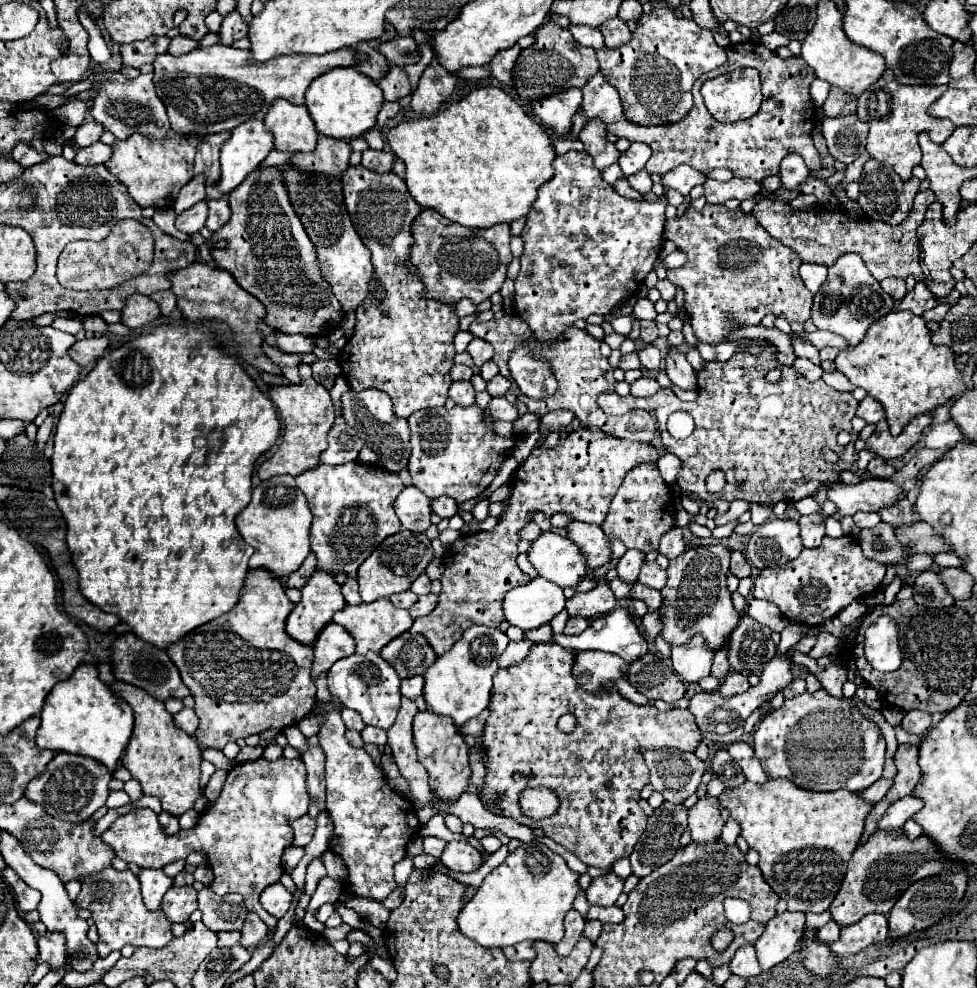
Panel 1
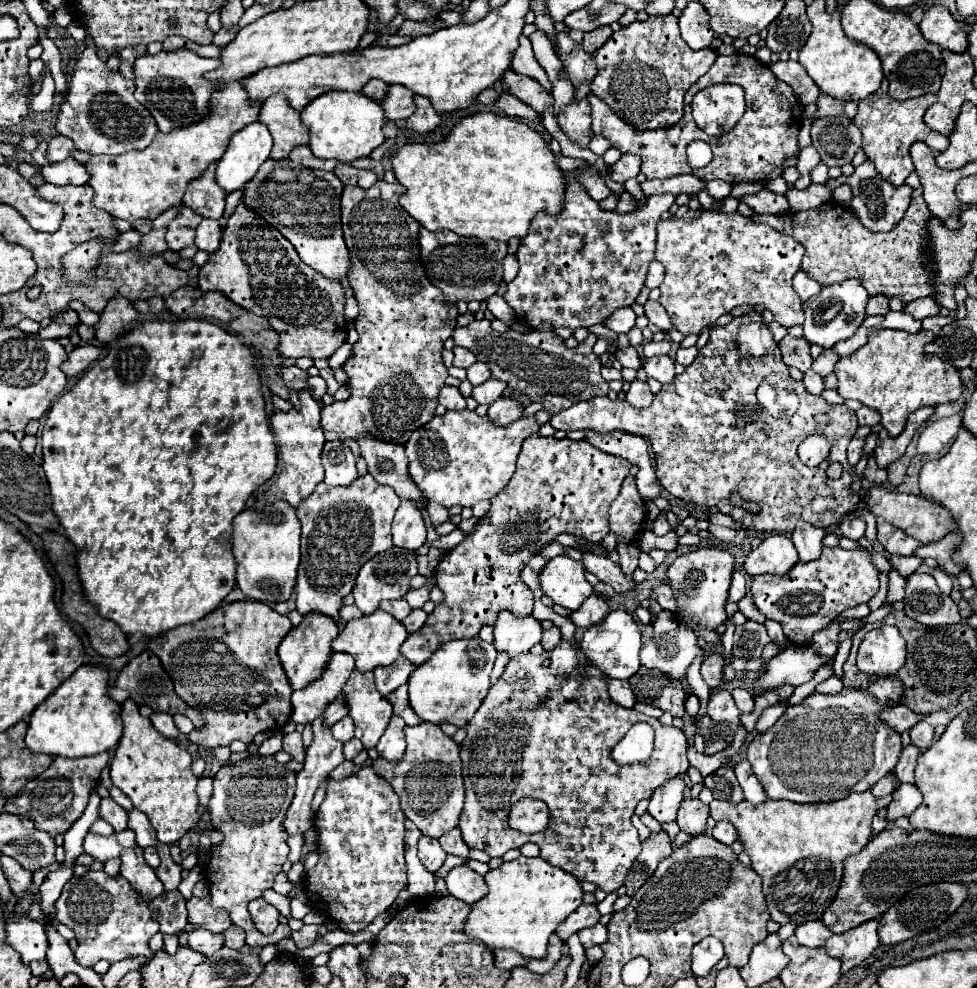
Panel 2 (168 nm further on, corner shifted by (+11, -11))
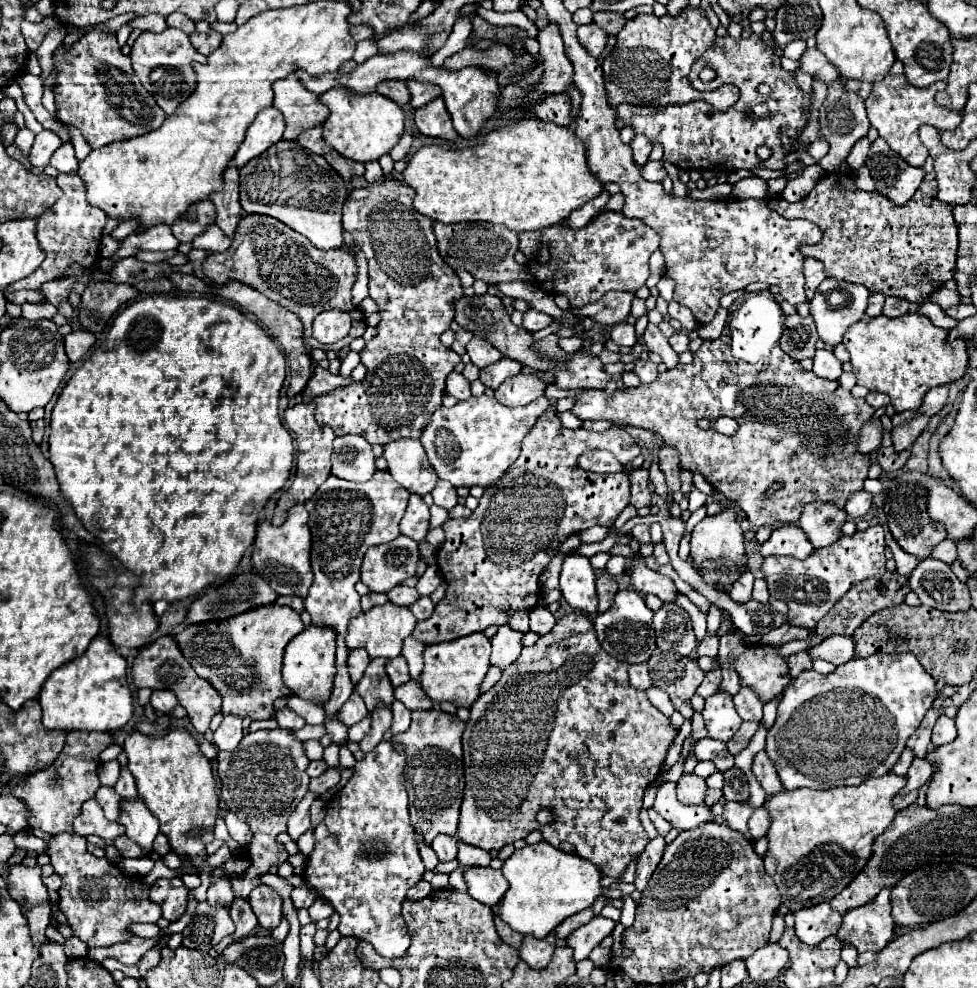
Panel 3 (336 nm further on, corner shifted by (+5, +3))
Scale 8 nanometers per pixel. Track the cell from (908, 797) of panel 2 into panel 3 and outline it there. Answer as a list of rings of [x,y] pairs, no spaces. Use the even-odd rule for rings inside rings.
[[[913,758],[913,764],[907,772],[907,786],[901,790],[903,794],[911,792],[911,790],[919,790],[933,774],[933,766],[929,764],[929,760],[925,758]]]

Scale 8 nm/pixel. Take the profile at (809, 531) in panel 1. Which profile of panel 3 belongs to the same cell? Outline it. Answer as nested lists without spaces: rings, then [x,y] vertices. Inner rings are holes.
[[[809,502],[803,508],[799,526],[815,548],[825,548],[841,538],[841,528],[847,518],[847,512],[833,502]]]

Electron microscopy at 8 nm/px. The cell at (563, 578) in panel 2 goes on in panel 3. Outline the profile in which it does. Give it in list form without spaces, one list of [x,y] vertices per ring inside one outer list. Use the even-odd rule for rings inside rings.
[[[569,554],[563,562],[559,590],[567,604],[575,610],[581,610],[587,616],[597,616],[597,590],[595,590],[595,572],[589,558],[579,554]]]

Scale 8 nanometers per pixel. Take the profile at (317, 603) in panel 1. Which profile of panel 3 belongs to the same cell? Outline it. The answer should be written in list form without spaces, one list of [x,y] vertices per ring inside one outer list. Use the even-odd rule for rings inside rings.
[[[309,626],[305,632],[301,632],[293,642],[289,642],[289,648],[285,650],[283,660],[283,680],[291,688],[291,692],[307,702],[313,702],[317,706],[323,706],[333,692],[333,680],[335,680],[335,642],[333,642],[333,630],[325,630],[321,626]]]

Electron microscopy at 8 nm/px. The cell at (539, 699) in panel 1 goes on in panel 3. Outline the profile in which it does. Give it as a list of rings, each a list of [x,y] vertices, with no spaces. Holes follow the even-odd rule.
[[[571,612],[571,614],[561,616],[549,634],[541,636],[533,646],[523,648],[517,662],[513,662],[509,668],[503,670],[501,680],[489,692],[481,694],[471,706],[471,718],[467,720],[467,726],[463,732],[463,762],[465,762],[465,784],[467,786],[465,786],[465,796],[463,796],[463,804],[461,804],[461,818],[459,818],[459,828],[457,828],[455,838],[459,842],[479,846],[487,852],[491,852],[491,850],[499,852],[503,846],[513,844],[519,838],[527,838],[527,834],[537,830],[543,834],[543,840],[549,842],[551,846],[565,850],[565,852],[573,852],[573,854],[583,856],[583,858],[589,858],[593,864],[601,866],[601,872],[605,876],[619,880],[621,874],[625,872],[627,864],[635,856],[639,856],[649,842],[647,832],[643,830],[643,824],[639,820],[639,812],[641,812],[641,804],[643,804],[643,792],[659,776],[665,754],[677,736],[677,730],[671,726],[669,718],[665,714],[661,714],[649,702],[647,694],[629,684],[627,670],[629,670],[627,662],[615,660],[613,656],[609,656],[601,648],[597,634],[593,630],[593,622],[585,614]],[[543,808],[547,808],[555,814],[557,820],[553,824],[539,824],[535,820],[535,814]]]

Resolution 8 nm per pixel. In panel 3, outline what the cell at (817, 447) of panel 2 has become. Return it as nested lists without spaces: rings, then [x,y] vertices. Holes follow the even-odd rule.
[[[869,420],[865,426],[863,426],[863,432],[861,432],[861,452],[863,454],[871,454],[879,448],[881,444],[881,438],[883,438],[883,426],[879,420]]]

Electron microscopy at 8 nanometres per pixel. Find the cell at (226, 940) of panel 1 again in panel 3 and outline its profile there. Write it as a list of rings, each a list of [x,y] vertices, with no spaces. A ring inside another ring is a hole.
[[[199,902],[197,910],[187,924],[183,934],[183,946],[209,952],[221,938],[235,932],[233,920],[227,906],[211,906],[209,902]]]

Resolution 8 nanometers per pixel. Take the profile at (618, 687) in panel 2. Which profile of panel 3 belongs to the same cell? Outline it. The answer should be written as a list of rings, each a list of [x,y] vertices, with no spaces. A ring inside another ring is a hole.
[[[633,664],[629,668],[629,676],[631,676],[631,686],[635,686],[637,690],[647,690],[649,686],[653,686],[647,664]]]

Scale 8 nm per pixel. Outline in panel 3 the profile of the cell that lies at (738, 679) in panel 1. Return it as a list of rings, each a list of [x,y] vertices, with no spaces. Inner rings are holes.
[[[717,692],[715,696],[705,700],[705,710],[703,710],[703,720],[705,728],[709,730],[709,738],[729,742],[733,734],[741,726],[741,718],[733,706],[733,698],[725,692]]]

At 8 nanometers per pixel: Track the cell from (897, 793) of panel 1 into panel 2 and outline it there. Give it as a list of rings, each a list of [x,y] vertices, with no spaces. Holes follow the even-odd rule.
[[[913,744],[901,750],[899,762],[895,766],[895,774],[897,774],[899,780],[907,780],[907,782],[913,780],[913,770],[915,770],[915,764],[917,764],[919,754],[921,754],[921,750],[917,746],[913,746]]]

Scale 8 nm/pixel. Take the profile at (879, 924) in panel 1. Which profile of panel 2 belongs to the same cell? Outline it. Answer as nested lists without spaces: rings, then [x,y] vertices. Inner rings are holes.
[[[876,918],[843,934],[833,934],[827,940],[825,950],[829,956],[841,960],[841,972],[847,972],[849,968],[861,964],[879,946],[878,926],[879,919]]]

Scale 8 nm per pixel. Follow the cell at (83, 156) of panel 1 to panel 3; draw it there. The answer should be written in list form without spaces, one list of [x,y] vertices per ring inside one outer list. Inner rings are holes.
[[[63,144],[61,148],[57,148],[57,152],[51,158],[51,166],[57,168],[59,172],[77,172],[77,158],[75,158],[75,150],[73,144]]]

